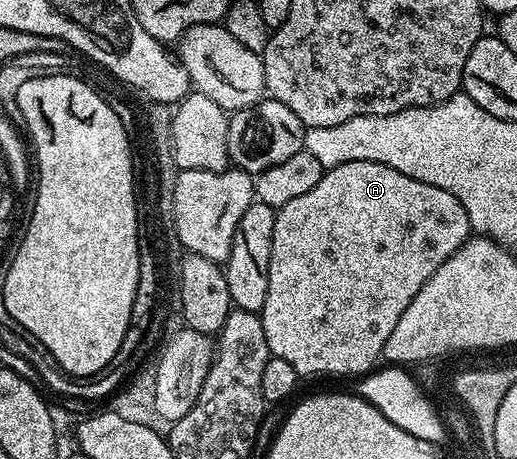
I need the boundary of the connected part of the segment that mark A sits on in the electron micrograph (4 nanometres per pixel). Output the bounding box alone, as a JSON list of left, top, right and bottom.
[260,160,471,376]

